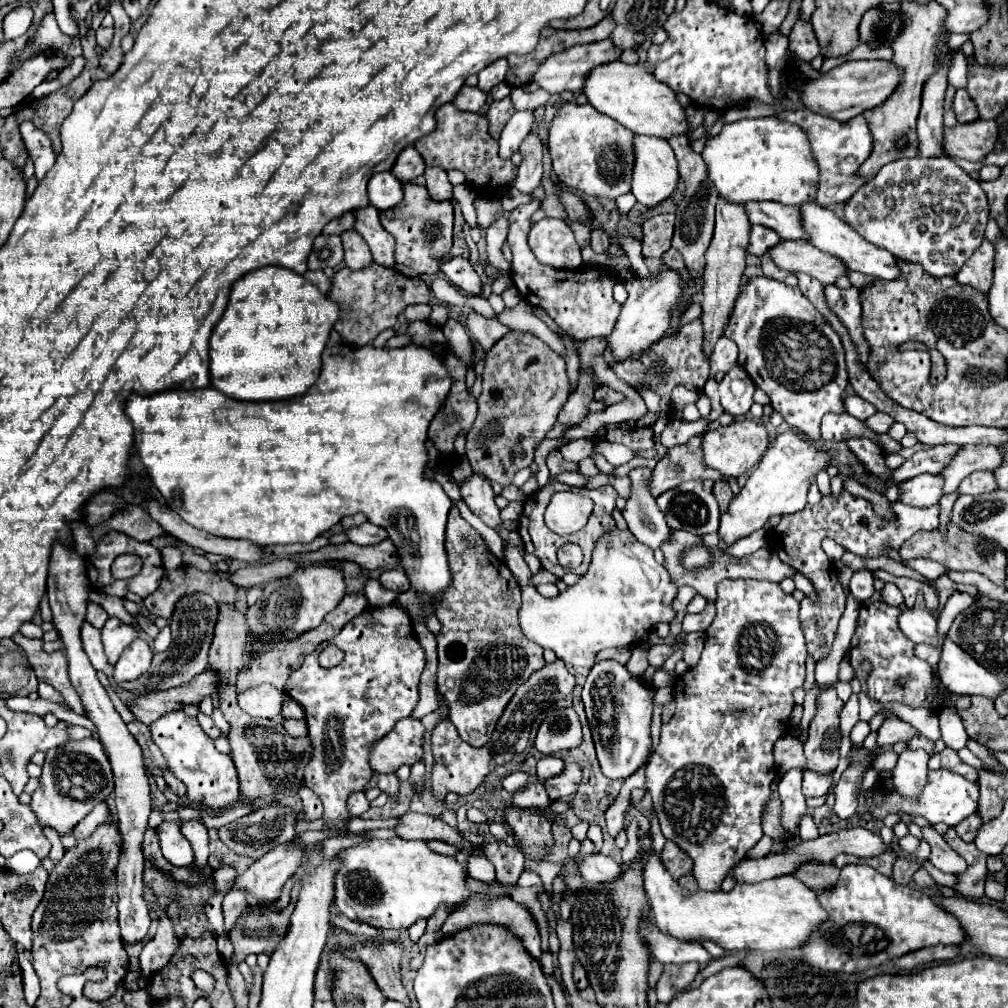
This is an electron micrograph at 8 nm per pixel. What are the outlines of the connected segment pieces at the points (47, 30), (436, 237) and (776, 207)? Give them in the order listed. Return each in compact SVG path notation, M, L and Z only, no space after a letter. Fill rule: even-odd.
M54 11L46 13L40 21L40 27L38 31L34 33L34 37L26 43L26 47L18 53L12 55L12 61L10 61L10 73L14 73L20 65L24 65L24 61L40 55L40 53L46 53L50 49L60 49L62 47L62 53L66 55L72 55L72 57L78 57L82 55L82 47L80 47L80 39L72 39L68 35L64 35L56 23L56 15Z
M404 183L402 185L404 199L380 213L380 223L382 227L394 237L394 259L396 263L402 263L420 275L432 275L438 273L440 261L450 253L452 249L452 203L450 201L432 201L428 197L426 187L416 185L416 183Z
M748 201L744 203L750 223L774 229L780 239L804 239L800 213L796 207L780 205L774 201Z

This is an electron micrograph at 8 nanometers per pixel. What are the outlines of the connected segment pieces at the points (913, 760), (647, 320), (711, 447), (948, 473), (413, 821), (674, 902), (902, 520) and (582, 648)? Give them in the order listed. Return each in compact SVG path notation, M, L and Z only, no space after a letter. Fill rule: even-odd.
M906 747L898 757L898 765L892 771L892 781L898 793L904 797L918 797L922 787L926 785L930 755L924 749Z
M622 269L618 271L618 277L628 291L628 299L624 301L616 327L606 341L612 347L614 357L618 361L624 361L628 357L638 357L640 353L644 353L652 343L656 343L668 331L668 317L672 317L672 309L676 309L676 301L684 297L684 285L692 285L692 281L696 279L694 277L684 279L682 273L676 273L672 269L662 271L652 279L638 279L630 275L626 269Z
M750 419L734 421L726 427L706 429L702 435L702 461L704 465L720 471L724 477L738 477L744 471L752 469L768 447L768 433L762 423L754 423Z
M966 445L952 457L952 461L944 467L944 493L954 493L964 477L968 477L974 471L984 471L984 469L996 469L1002 463L1000 451L992 445L982 447L982 445Z
M408 811L400 815L398 825L394 827L394 833L398 833L402 839L424 839L424 841L440 839L440 841L446 841L464 849L464 853L470 851L470 843L464 841L456 829L452 829L438 817L430 817L422 813Z
M652 853L644 865L644 889L654 923L664 935L686 943L714 941L728 951L798 949L806 943L810 931L826 919L826 911L820 907L816 893L796 875L774 877L760 883L738 883L732 891L690 893L666 873L660 857Z
M842 491L838 499L834 499L834 495L824 495L818 505L806 505L802 511L782 517L778 527L770 531L768 541L770 541L772 551L776 551L776 555L784 563L794 567L802 575L806 575L808 581L816 589L818 603L804 597L800 602L799 611L800 625L806 637L808 655L814 657L814 661L820 661L830 653L836 627L838 627L838 619L842 617L846 604L846 596L838 580L837 567L829 561L820 547L822 539L830 537L838 545L842 545L846 551L862 555L862 557L882 557L882 555L888 555L888 549L898 551L902 541L912 537L916 531L920 529L932 531L938 527L940 509L936 505L920 509L920 507L908 507L904 503L894 503L894 513L898 515L898 523L890 523L878 517L866 499L860 499L860 497L850 495L848 491Z
M616 529L612 533L606 533L598 541L588 573L576 585L562 591L558 597L544 599L536 589L524 587L518 625L532 643L542 645L544 649L552 649L560 659L566 661L566 665L592 669L594 659L602 649L636 645L646 633L652 631L654 623L658 621L670 623L672 617L676 615L670 607L674 597L676 597L676 587L672 585L668 571L660 563L656 563L652 549L636 541L636 537L632 537L630 531Z

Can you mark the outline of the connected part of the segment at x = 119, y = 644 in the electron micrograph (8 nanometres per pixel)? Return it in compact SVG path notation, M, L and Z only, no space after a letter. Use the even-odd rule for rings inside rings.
M108 619L106 625L102 627L102 645L104 653L108 657L110 665L116 665L120 653L138 637L138 631L134 625L126 625L120 619Z

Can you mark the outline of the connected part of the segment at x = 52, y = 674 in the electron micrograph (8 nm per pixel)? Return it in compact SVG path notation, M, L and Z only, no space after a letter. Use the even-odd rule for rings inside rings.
M16 633L12 637L12 641L16 641L16 645L20 645L24 649L24 653L28 655L28 661L38 677L38 681L50 683L56 691L60 691L60 695L66 699L66 703L70 705L70 709L74 713L84 715L82 703L78 693L72 689L72 683L68 681L68 665L66 665L66 655L62 651L56 653L44 653L42 649L42 639L28 639L22 633Z

